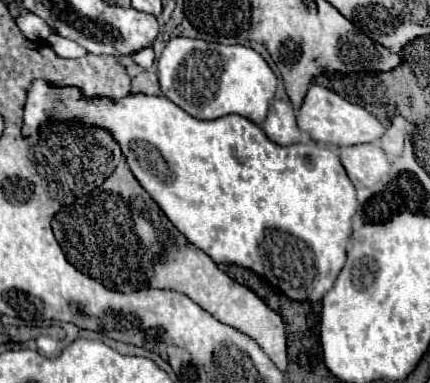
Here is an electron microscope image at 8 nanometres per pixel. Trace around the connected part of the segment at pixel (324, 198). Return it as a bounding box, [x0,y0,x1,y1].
[23,79,359,301]

